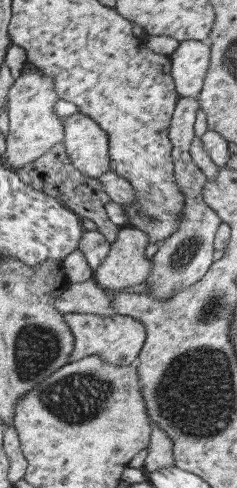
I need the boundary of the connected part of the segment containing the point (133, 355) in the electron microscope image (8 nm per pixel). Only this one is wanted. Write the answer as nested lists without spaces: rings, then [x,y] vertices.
[[[65,313],[64,320],[74,335],[74,348],[70,353],[69,362],[98,355],[103,361],[111,365],[134,364],[146,341],[145,326],[131,316],[124,316],[119,313],[107,317],[83,313]]]

